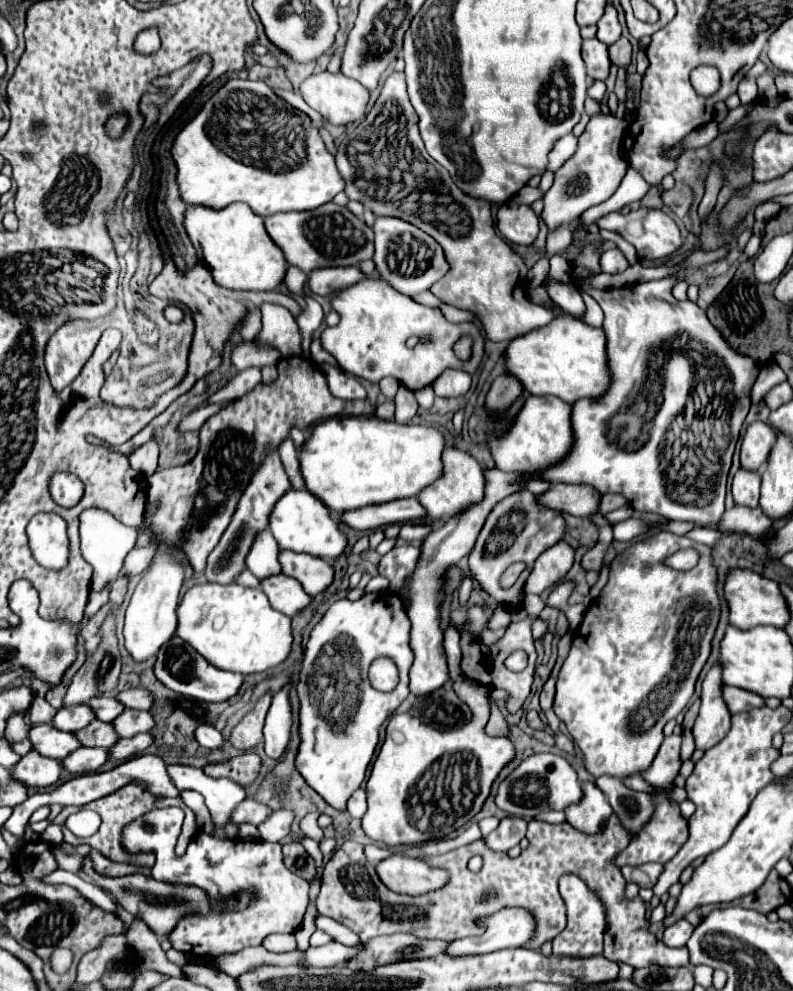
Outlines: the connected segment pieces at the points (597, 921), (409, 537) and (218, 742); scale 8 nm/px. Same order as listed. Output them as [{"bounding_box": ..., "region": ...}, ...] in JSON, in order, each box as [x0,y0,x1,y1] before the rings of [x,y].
[{"bounding_box":[553,873,607,957],"region":[[[565,873],[559,879],[559,893],[567,905],[567,927],[553,939],[553,953],[571,957],[589,957],[603,953],[603,931],[607,927],[607,911],[601,903],[601,897],[575,873]]]},{"bounding_box":[399,523,431,541],"region":[[[405,523],[405,525],[401,525],[399,537],[405,539],[405,541],[423,541],[429,535],[429,531],[431,531],[431,527],[427,527],[427,525],[411,525],[411,523]]]},{"bounding_box":[195,725,225,751],"region":[[[211,725],[199,727],[199,729],[195,731],[195,739],[197,739],[197,743],[199,743],[201,747],[207,747],[207,749],[211,749],[211,751],[221,751],[223,745],[225,745],[223,735],[221,735],[215,727],[211,727]]]}]

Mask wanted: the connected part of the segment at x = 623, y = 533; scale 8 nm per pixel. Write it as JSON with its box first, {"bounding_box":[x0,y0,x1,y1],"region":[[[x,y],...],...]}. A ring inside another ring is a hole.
{"bounding_box":[613,517,637,541],"region":[[[631,517],[627,521],[613,525],[613,535],[617,541],[631,541],[633,537],[637,537],[637,519]]]}

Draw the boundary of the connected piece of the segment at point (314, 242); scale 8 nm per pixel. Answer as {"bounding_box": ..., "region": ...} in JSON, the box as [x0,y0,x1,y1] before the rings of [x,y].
{"bounding_box":[265,203,373,273],"region":[[[327,203],[315,211],[291,211],[265,217],[265,227],[271,239],[283,249],[289,265],[299,267],[303,273],[325,267],[349,267],[361,261],[373,259],[373,227],[369,227],[363,217],[353,215],[347,207]]]}

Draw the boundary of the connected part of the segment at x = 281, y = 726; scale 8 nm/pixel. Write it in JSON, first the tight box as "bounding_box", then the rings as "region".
{"bounding_box":[263,685,291,759],"region":[[[289,685],[273,695],[269,713],[263,727],[264,751],[267,757],[279,759],[287,747],[291,731],[291,707]]]}

